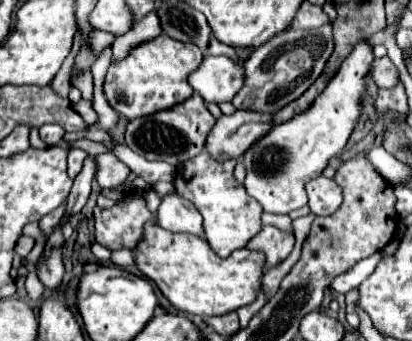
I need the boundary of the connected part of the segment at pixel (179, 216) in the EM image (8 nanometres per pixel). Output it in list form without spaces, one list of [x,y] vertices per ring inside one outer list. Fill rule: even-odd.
[[[179,194],[163,196],[157,216],[159,216],[159,226],[169,232],[203,236],[203,220],[197,208],[189,200],[183,200]]]

